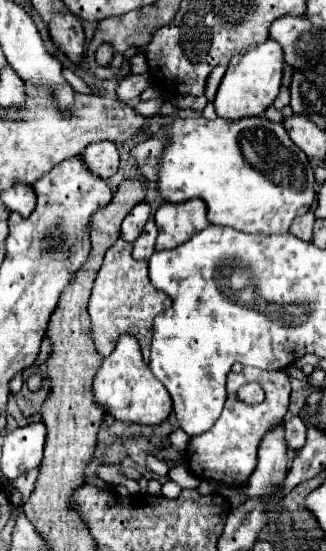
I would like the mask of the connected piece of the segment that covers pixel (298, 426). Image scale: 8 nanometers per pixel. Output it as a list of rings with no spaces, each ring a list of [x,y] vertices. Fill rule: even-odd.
[[[293,416],[291,420],[285,422],[285,434],[287,434],[287,444],[295,450],[299,450],[305,444],[305,434],[307,428],[299,416]]]

